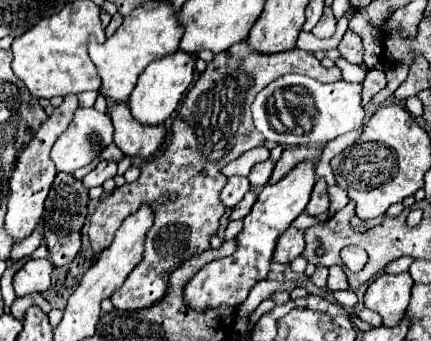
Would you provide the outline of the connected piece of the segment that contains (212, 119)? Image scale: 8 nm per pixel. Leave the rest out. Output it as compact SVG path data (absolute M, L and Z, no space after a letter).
M244 39L242 43L236 43L234 47L218 53L214 57L212 63L208 63L206 71L198 77L198 81L194 83L194 87L186 93L182 107L172 123L172 141L170 147L166 147L166 151L154 159L148 159L142 167L140 167L140 177L134 183L126 183L118 189L114 189L114 193L110 193L108 197L100 199L96 213L90 219L90 241L92 241L92 249L94 253L100 253L102 249L106 249L112 239L116 229L122 225L122 219L128 217L130 213L134 213L142 203L150 203L156 211L156 221L154 227L148 231L146 237L146 249L144 249L144 259L138 263L138 267L128 275L128 279L124 281L124 285L120 289L114 291L114 295L110 297L114 303L114 309L120 311L128 311L128 309L142 309L142 307L150 307L150 303L156 303L158 299L162 299L162 295L166 293L166 283L168 277L174 269L178 269L186 259L190 259L190 255L198 255L202 251L206 251L210 247L210 235L216 233L218 229L218 221L224 215L224 205L220 201L220 191L226 185L226 177L220 173L220 169L234 161L236 157L240 157L242 153L264 145L262 135L258 135L258 131L252 125L252 113L250 113L250 105L254 103L254 97L274 79L286 75L286 73L300 73L300 75L308 75L320 83L334 83L338 81L340 69L332 67L326 69L322 67L322 63L314 57L314 53L310 51L302 51L298 47L288 49L288 51L280 51L280 53L256 53L250 45L248 39Z

